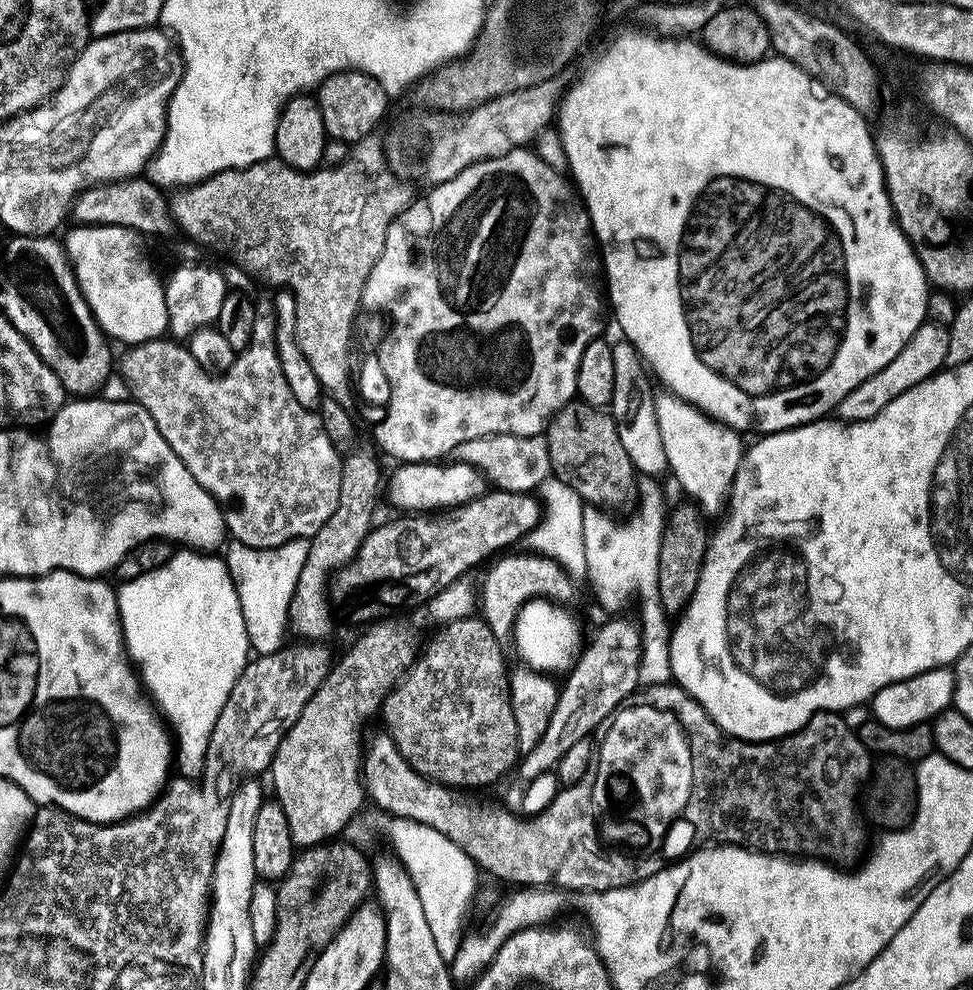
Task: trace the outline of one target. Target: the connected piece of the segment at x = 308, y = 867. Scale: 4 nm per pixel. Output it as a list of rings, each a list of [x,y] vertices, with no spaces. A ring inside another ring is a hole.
[[[325,842],[303,849],[293,860],[296,876],[279,881],[274,905],[277,908],[276,935],[280,940],[301,940],[304,956],[300,964],[309,972],[314,961],[346,921],[350,913],[368,895],[370,864],[364,861],[359,847],[351,843]]]

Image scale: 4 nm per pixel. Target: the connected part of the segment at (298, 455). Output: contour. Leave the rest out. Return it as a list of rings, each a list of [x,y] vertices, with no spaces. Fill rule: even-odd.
[[[271,299],[255,301],[256,317],[254,318],[254,334],[252,342],[233,359],[231,367],[223,374],[216,374],[207,371],[194,358],[191,347],[182,345],[172,338],[161,338],[158,340],[147,340],[141,344],[134,344],[123,349],[124,357],[119,357],[118,374],[126,382],[131,399],[140,404],[148,413],[150,418],[154,418],[154,426],[166,438],[170,450],[182,458],[182,462],[194,474],[198,483],[204,485],[217,501],[226,509],[224,512],[224,523],[233,541],[245,544],[251,548],[262,548],[275,545],[277,542],[285,540],[295,540],[297,538],[310,538],[334,514],[338,506],[338,490],[342,486],[342,456],[337,445],[332,443],[332,439],[326,434],[322,426],[319,415],[313,409],[302,406],[298,398],[290,391],[290,386],[286,382],[286,374],[282,374],[282,364],[278,362],[276,353],[276,313]]]

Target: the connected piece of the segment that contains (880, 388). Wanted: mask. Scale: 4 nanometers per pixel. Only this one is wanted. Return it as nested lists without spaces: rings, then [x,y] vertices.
[[[931,322],[921,324],[918,330],[914,330],[910,342],[906,342],[906,346],[902,346],[902,350],[898,350],[894,362],[886,362],[886,366],[882,366],[882,370],[878,370],[873,376],[866,378],[866,382],[862,382],[854,390],[850,390],[850,394],[846,394],[846,398],[842,398],[838,409],[839,419],[845,422],[872,420],[886,406],[890,406],[890,402],[894,402],[894,398],[898,398],[906,390],[926,382],[941,371],[948,364],[949,350],[950,338],[945,325]]]

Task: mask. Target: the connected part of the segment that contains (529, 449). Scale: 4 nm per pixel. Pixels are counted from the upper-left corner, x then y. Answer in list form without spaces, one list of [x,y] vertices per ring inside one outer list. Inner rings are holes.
[[[494,434],[479,436],[462,442],[450,454],[453,461],[476,468],[489,485],[501,492],[527,492],[537,489],[550,474],[552,463],[548,457],[548,442],[543,435],[511,436]]]

